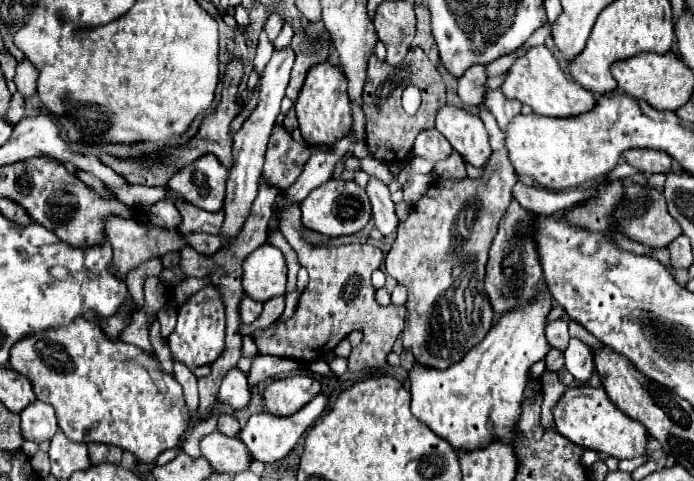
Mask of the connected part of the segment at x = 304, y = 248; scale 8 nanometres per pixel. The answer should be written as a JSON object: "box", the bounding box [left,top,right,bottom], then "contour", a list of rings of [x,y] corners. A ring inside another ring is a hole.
{"box":[252,205,405,371],"contour":[[[287,205],[285,209],[279,213],[279,231],[295,249],[301,267],[307,269],[309,285],[301,293],[293,317],[257,330],[252,335],[259,353],[289,357],[297,361],[315,361],[321,359],[321,355],[333,351],[337,343],[349,335],[349,331],[359,329],[365,337],[351,351],[349,371],[363,371],[375,365],[385,365],[387,353],[391,351],[395,339],[405,327],[405,307],[381,307],[375,301],[371,273],[381,265],[381,251],[369,243],[351,243],[343,247],[313,247],[301,237],[303,223],[299,205]]]}

